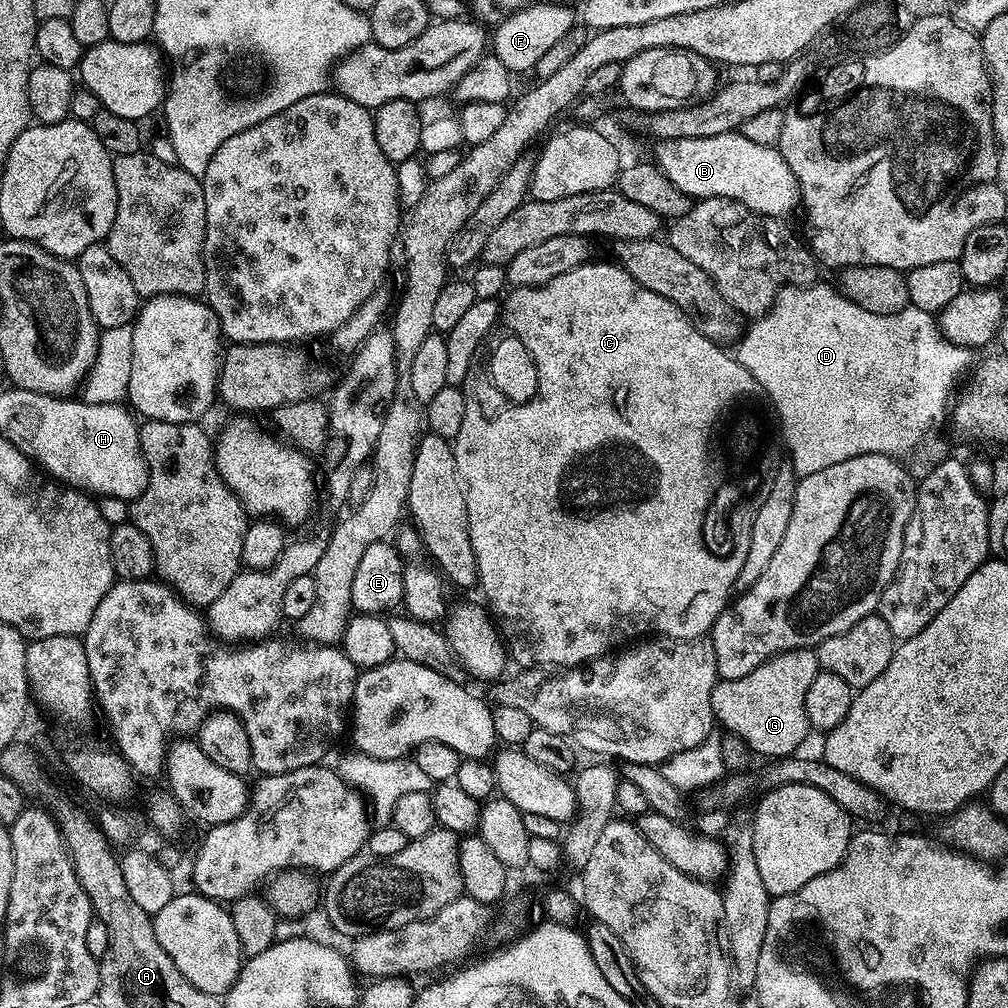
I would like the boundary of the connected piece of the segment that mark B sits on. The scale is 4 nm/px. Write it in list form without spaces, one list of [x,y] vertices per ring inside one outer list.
[[[739,130],[735,132],[727,132],[726,134],[714,134],[714,138],[682,138],[681,140],[670,140],[663,145],[664,148],[660,152],[660,160],[658,159],[659,167],[670,178],[670,182],[674,182],[674,186],[678,186],[678,190],[682,190],[687,196],[693,198],[703,198],[706,196],[725,196],[731,200],[738,201],[739,204],[745,204],[752,212],[758,213],[760,216],[770,216],[773,218],[784,218],[784,215],[791,210],[792,207],[797,207],[800,200],[800,190],[797,185],[794,174],[790,170],[790,166],[786,166],[786,162],[782,158],[782,154],[776,148],[767,148],[766,146],[757,146],[756,143],[750,142],[750,138],[743,136]]]

